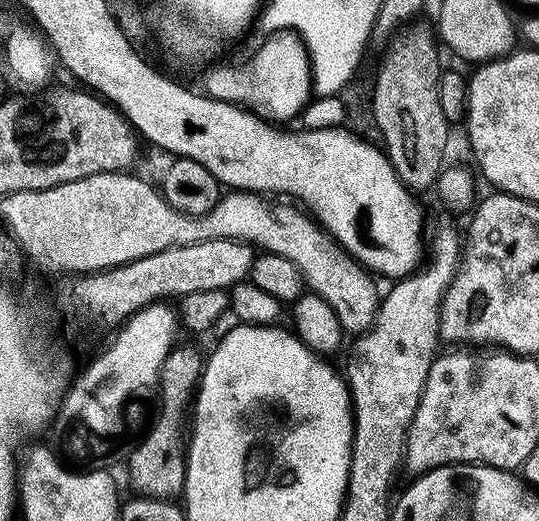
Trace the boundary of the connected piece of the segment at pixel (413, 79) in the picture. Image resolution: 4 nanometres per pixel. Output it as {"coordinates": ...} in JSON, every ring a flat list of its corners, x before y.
{"coordinates":[[408,24,396,31,383,47,384,55,380,58,380,67,376,70,376,79,372,82,372,118,384,137,382,149,387,154,398,180,410,191,431,191,436,185,440,171,445,169,444,153,448,150,448,117,442,112,442,100,438,100,440,75,438,64,437,37,424,26]]}

